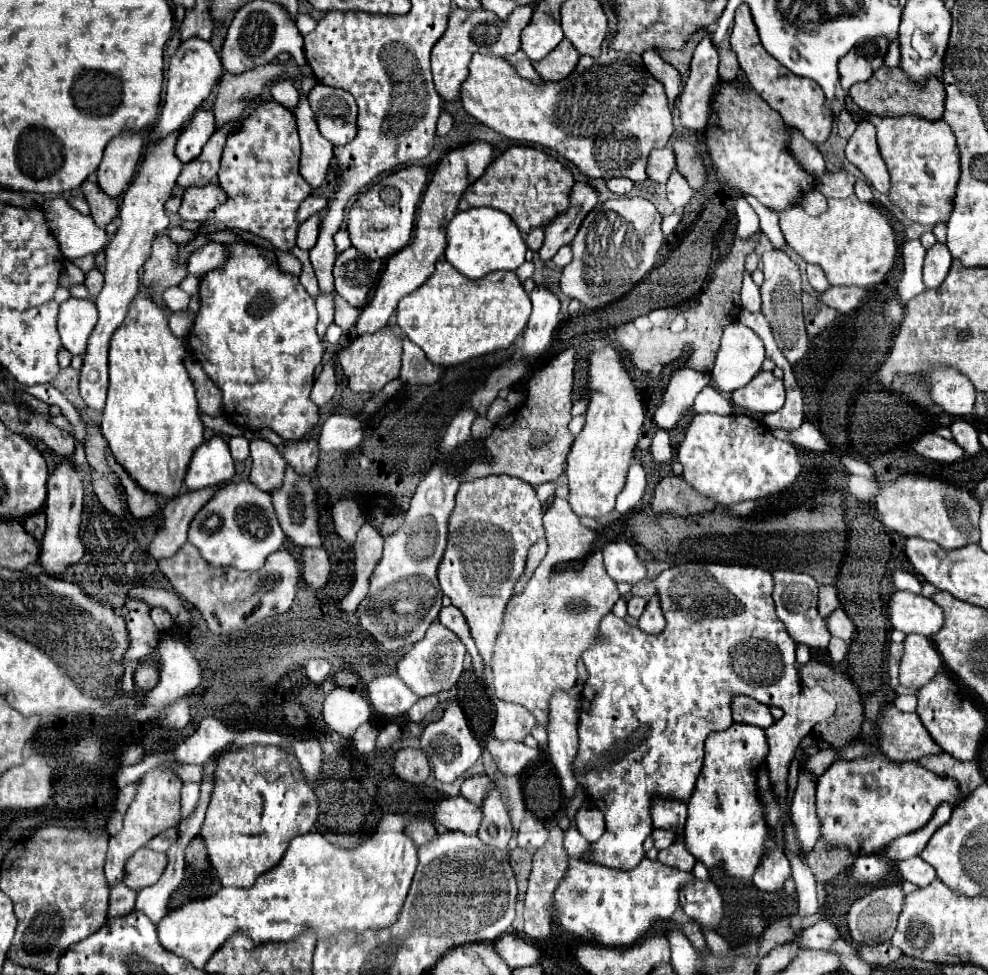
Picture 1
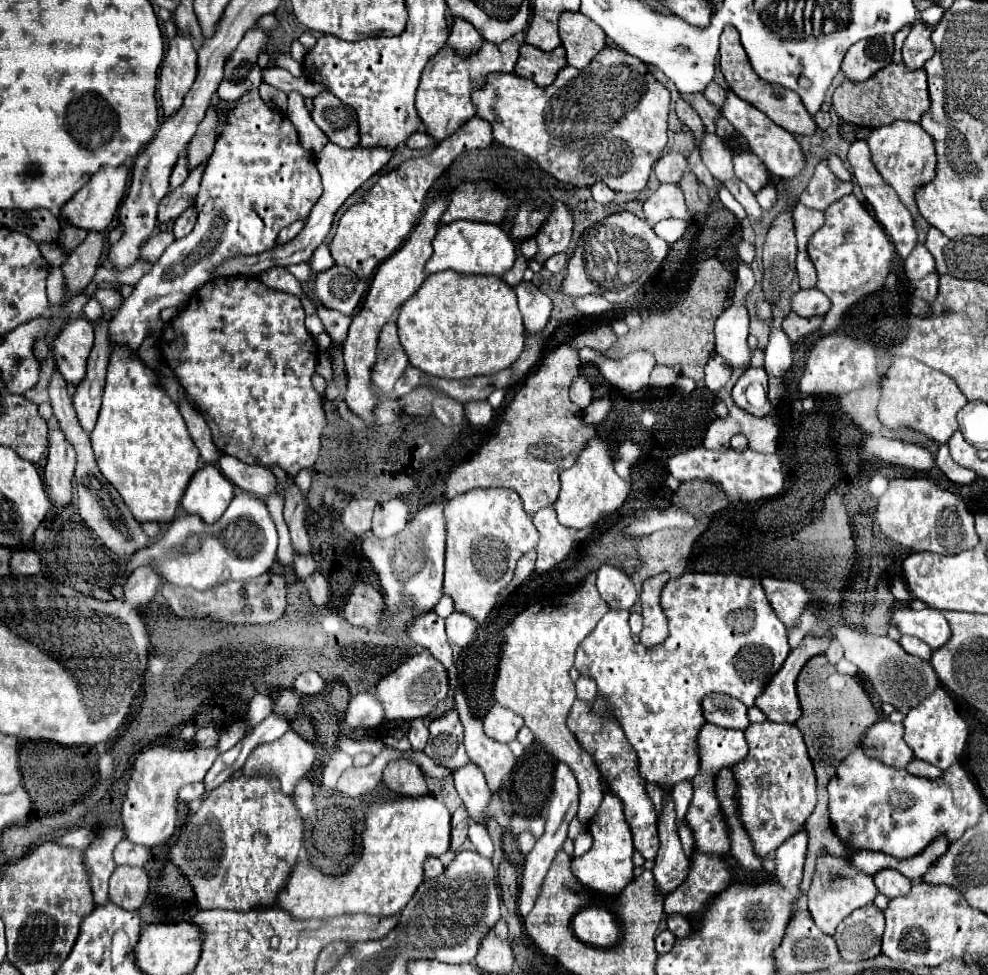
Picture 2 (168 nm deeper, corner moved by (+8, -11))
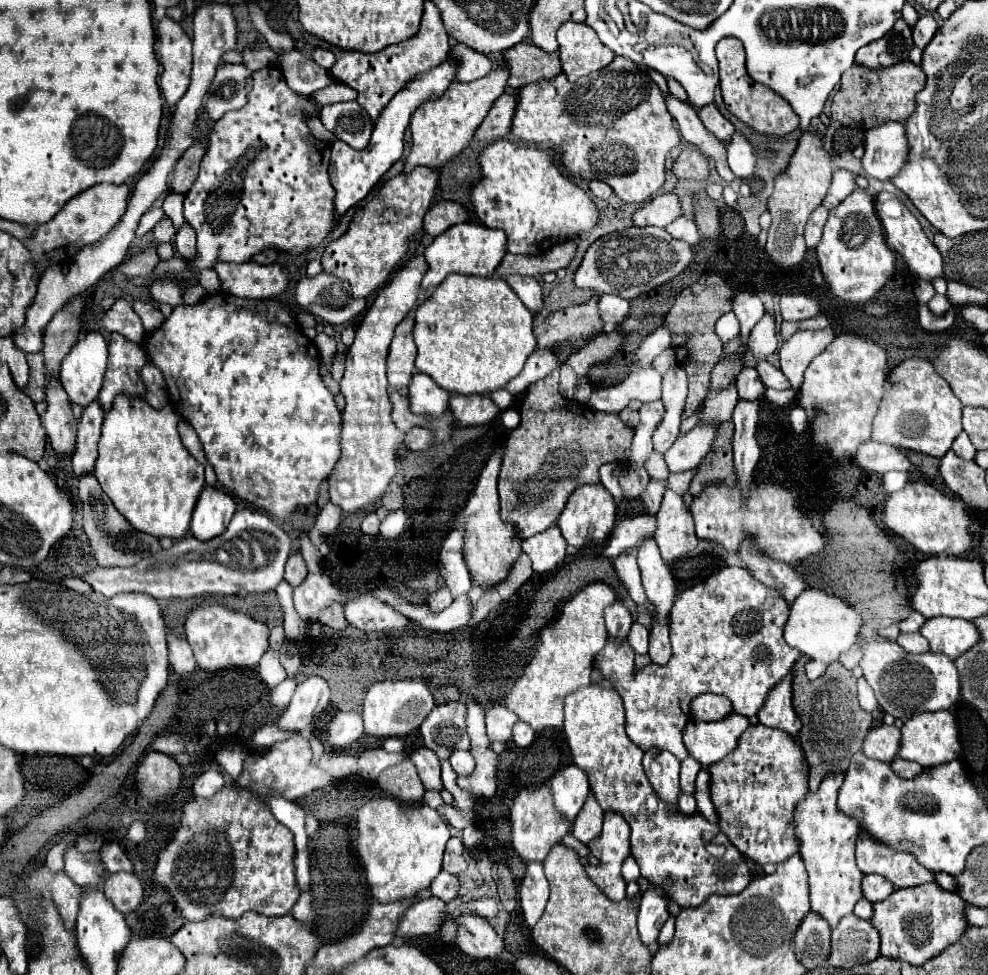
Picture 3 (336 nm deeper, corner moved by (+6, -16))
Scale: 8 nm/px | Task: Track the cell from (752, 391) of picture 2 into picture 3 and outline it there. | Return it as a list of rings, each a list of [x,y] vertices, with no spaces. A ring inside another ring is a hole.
[[[744,366],[740,370],[740,374],[736,376],[736,386],[738,386],[740,398],[744,398],[744,400],[758,400],[766,390],[756,368],[752,368],[752,366]]]

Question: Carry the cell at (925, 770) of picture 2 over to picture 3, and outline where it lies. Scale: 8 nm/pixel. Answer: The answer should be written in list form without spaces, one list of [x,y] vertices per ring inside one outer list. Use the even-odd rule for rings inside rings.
[[[894,760],[890,766],[892,766],[894,774],[900,778],[914,778],[916,774],[920,774],[924,770],[918,762],[912,762],[912,760]]]

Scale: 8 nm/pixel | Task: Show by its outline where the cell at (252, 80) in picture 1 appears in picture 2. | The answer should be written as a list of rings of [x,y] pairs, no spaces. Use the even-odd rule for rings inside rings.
[[[212,105],[206,113],[206,117],[202,119],[202,123],[198,125],[198,131],[196,135],[192,137],[190,145],[188,145],[188,163],[190,163],[190,169],[198,167],[202,161],[206,161],[212,151],[214,151],[214,143],[216,143],[216,137],[218,137],[218,109]]]

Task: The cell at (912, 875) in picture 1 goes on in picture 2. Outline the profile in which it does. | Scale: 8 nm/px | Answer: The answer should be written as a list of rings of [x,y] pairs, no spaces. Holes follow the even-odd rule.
[[[884,869],[884,871],[878,871],[874,875],[874,883],[878,887],[880,893],[884,893],[886,897],[894,899],[894,897],[902,897],[902,895],[908,895],[910,889],[912,889],[912,881],[904,875],[900,875],[898,871],[894,869]]]

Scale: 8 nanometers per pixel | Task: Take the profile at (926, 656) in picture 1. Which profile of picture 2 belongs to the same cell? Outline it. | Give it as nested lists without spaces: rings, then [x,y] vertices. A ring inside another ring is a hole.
[[[902,637],[900,639],[900,645],[902,645],[902,649],[908,653],[908,655],[914,655],[914,657],[918,657],[918,659],[922,659],[922,661],[930,661],[930,655],[932,655],[932,649],[924,643],[924,641],[920,641],[920,639],[916,639],[916,637]]]

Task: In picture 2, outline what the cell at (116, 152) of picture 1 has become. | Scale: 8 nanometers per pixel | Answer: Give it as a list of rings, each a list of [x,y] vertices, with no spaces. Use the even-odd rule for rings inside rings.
[[[104,165],[96,171],[96,175],[92,175],[92,179],[62,207],[60,217],[68,219],[72,225],[82,227],[86,231],[100,231],[104,233],[108,229],[108,225],[112,223],[118,203],[124,197],[126,191],[126,183],[128,183],[128,165]]]

